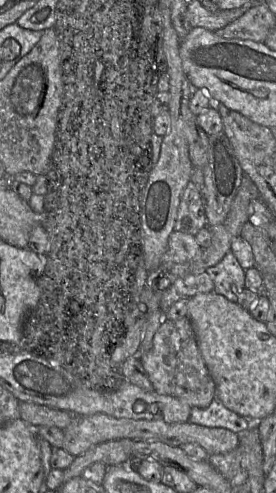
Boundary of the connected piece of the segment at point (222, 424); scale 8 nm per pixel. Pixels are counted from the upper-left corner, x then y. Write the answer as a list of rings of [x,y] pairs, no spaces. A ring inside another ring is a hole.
[[[216,396],[206,408],[193,407],[188,422],[210,428],[225,428],[238,435],[251,426],[251,421],[227,409]]]

